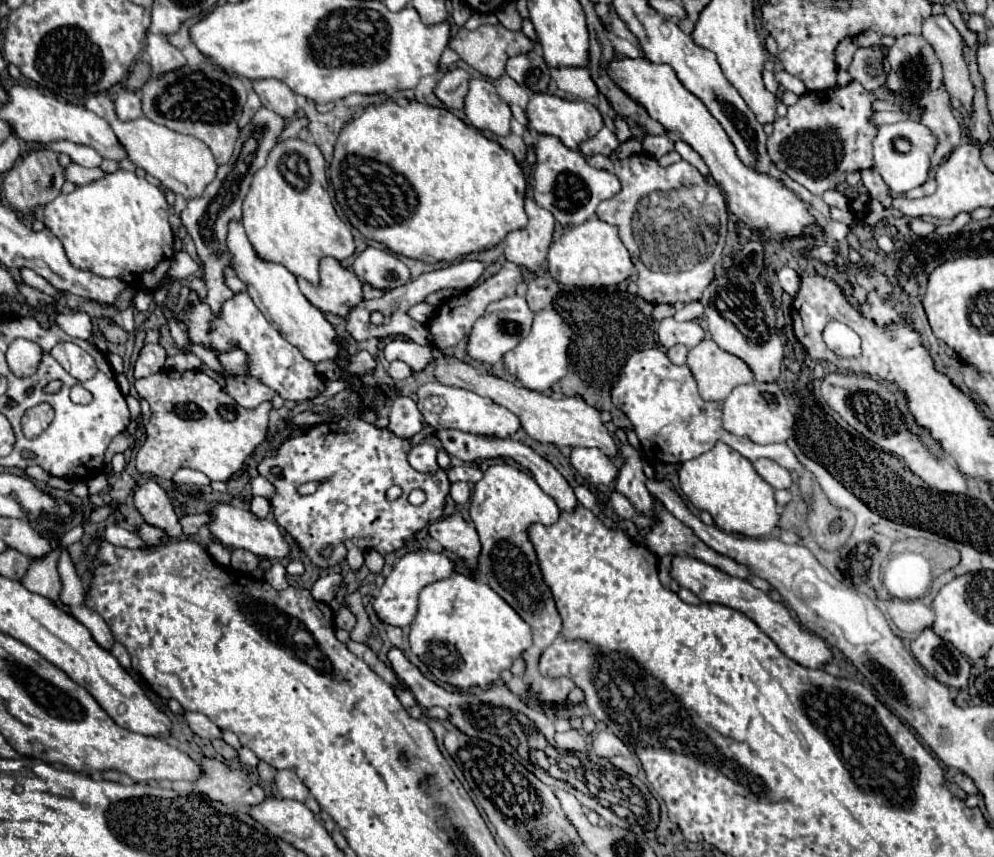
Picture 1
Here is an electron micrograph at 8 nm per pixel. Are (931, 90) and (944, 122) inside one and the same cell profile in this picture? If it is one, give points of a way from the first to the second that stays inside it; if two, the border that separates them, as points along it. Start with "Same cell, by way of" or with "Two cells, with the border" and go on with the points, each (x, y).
Same cell, by way of (938, 106)

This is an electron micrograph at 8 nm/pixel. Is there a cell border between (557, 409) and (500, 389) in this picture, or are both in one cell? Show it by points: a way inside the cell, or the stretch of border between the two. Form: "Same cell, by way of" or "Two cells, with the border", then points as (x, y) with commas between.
Same cell, by way of (528, 406)

